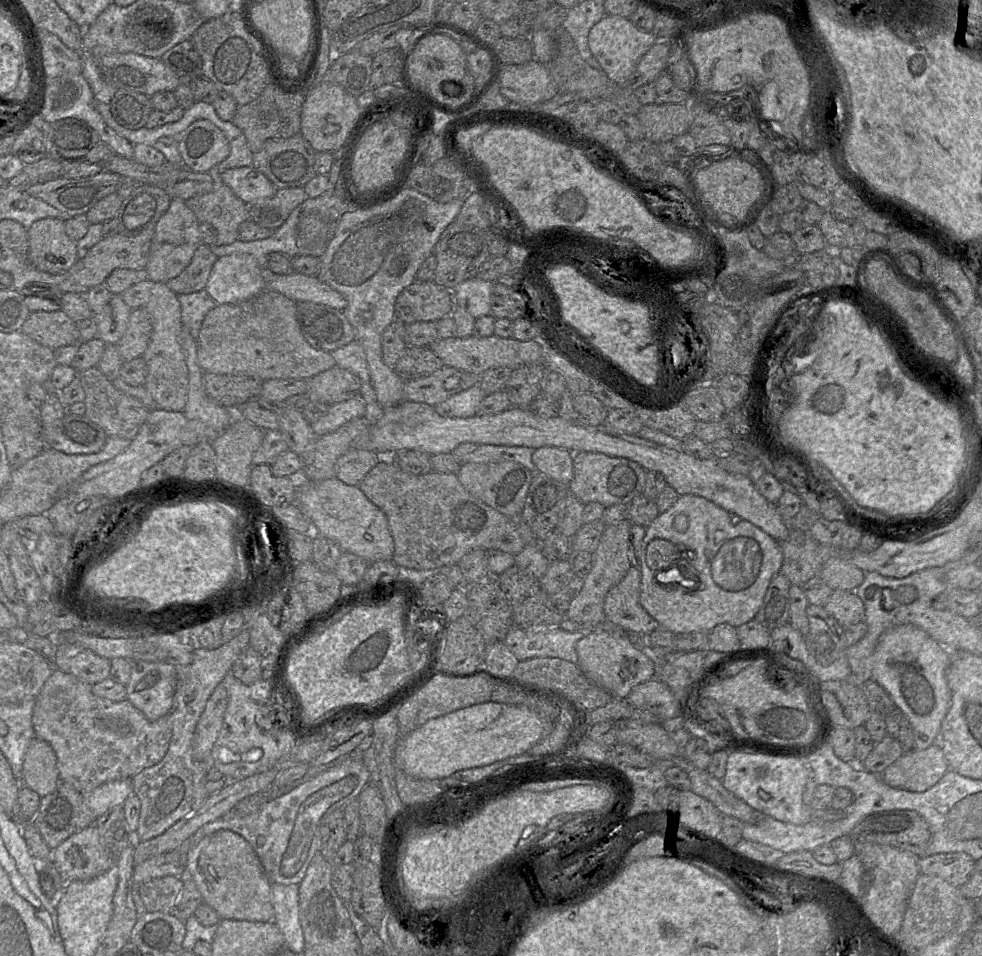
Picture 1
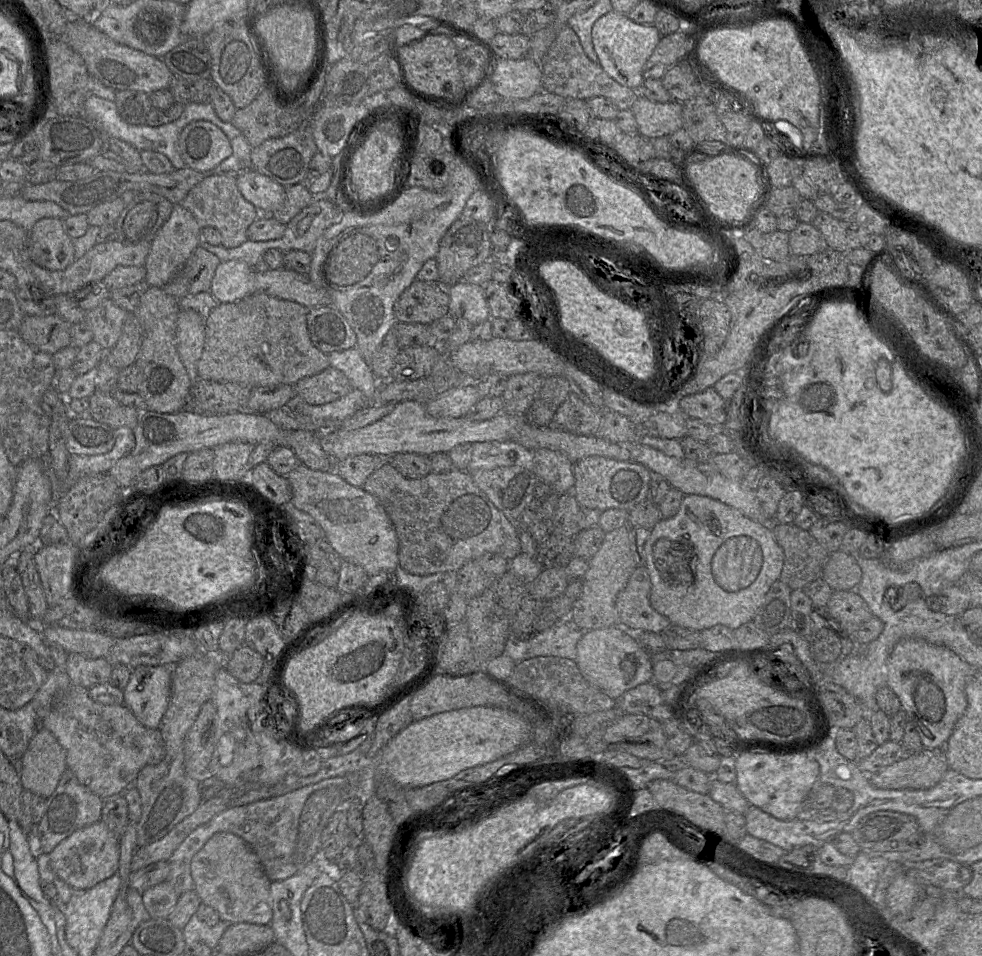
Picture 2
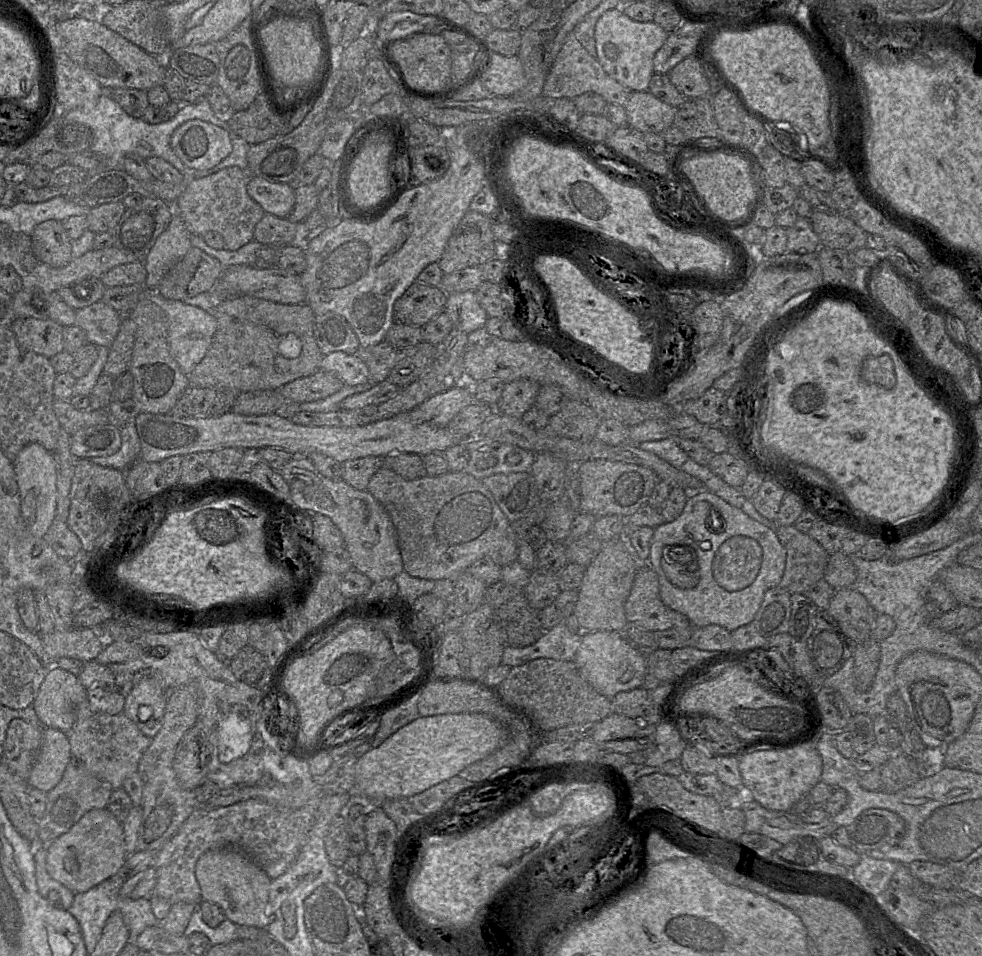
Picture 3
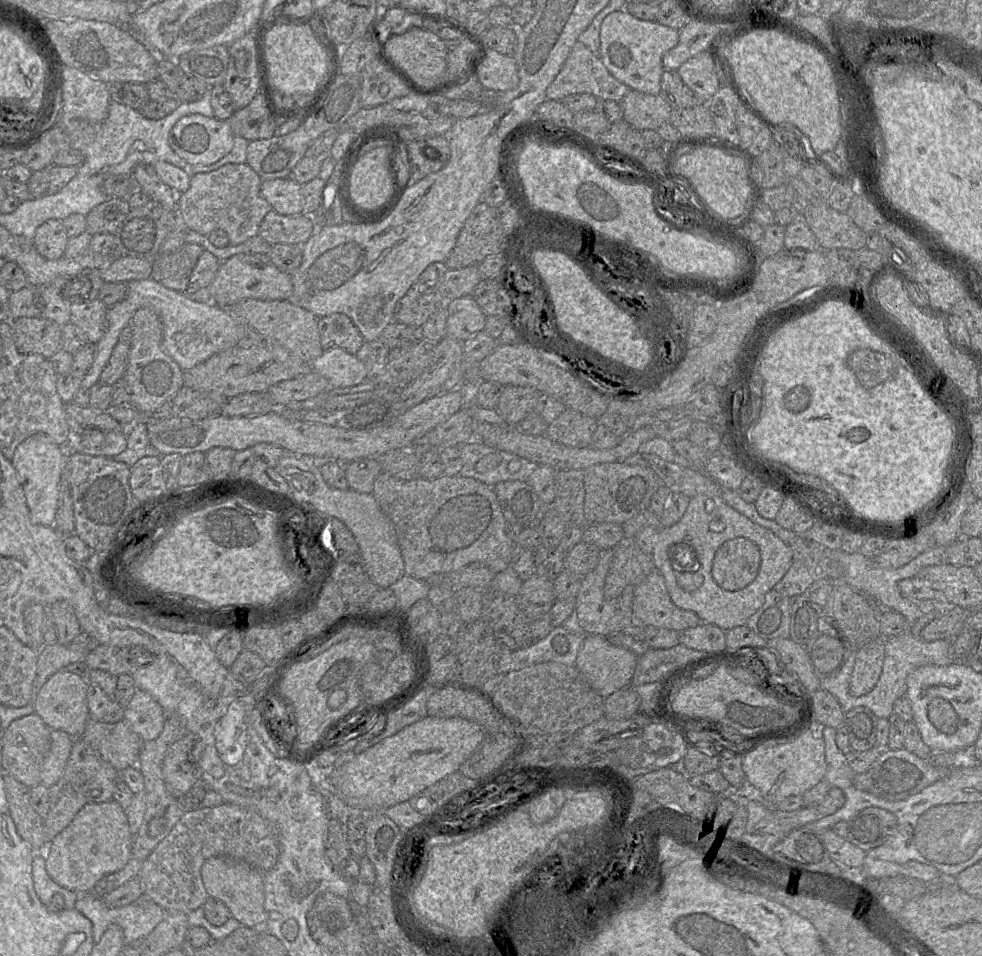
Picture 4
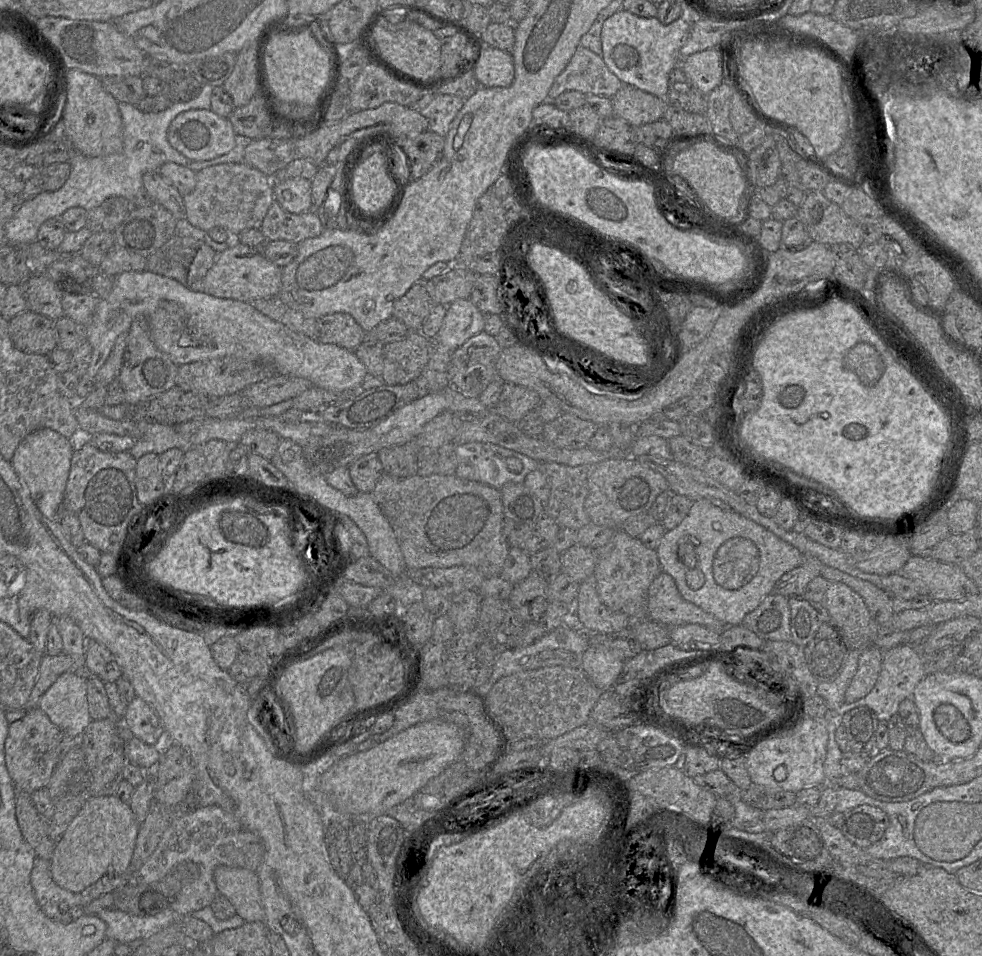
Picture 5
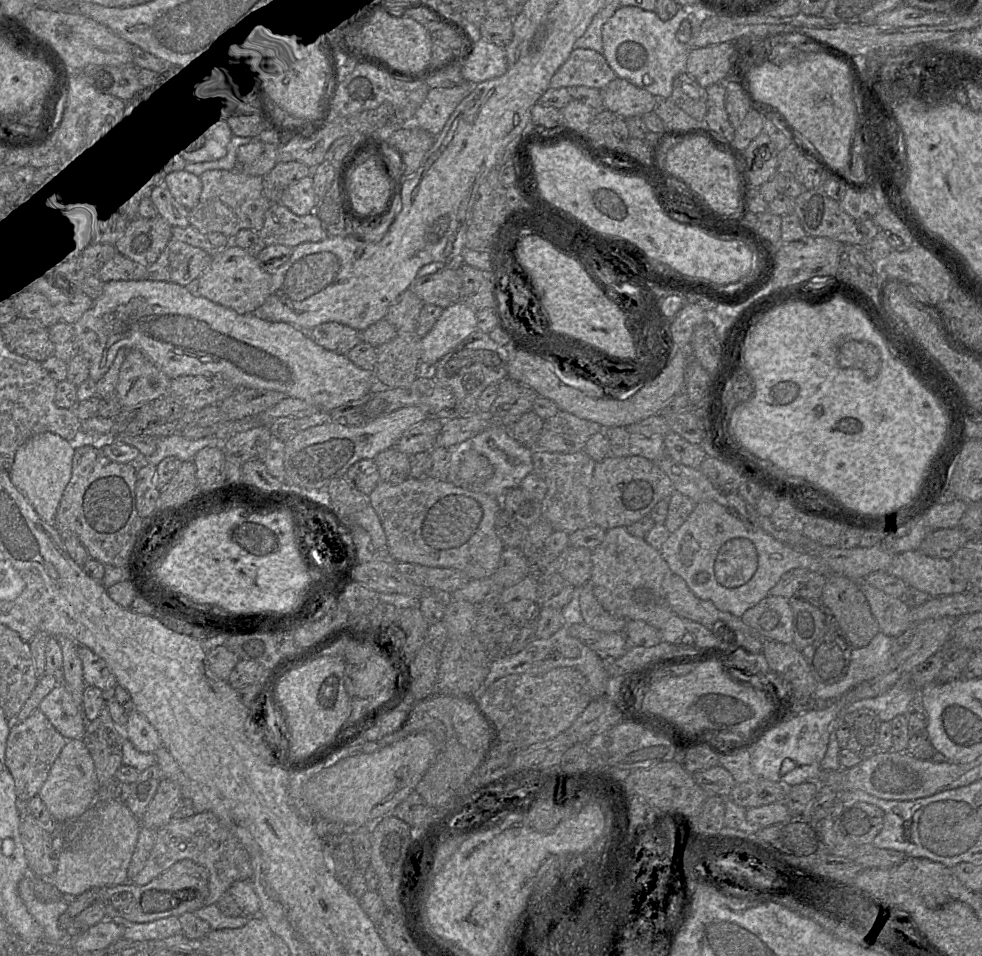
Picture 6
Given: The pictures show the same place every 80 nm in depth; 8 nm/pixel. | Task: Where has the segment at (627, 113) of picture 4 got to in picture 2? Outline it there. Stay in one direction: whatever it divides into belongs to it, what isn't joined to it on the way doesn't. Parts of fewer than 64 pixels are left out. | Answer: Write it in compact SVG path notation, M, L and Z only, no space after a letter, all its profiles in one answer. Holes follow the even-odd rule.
M638 93L638 98L630 110L636 119L638 133L648 139L670 136L683 128L683 104L681 102L654 102Z

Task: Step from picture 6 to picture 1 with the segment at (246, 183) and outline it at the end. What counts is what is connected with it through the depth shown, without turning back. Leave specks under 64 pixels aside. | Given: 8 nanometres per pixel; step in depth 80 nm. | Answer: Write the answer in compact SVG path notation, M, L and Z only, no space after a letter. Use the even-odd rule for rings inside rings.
M218 180L210 192L189 198L185 203L199 223L209 224L216 230L216 246L238 240L239 226L248 219L248 205Z

